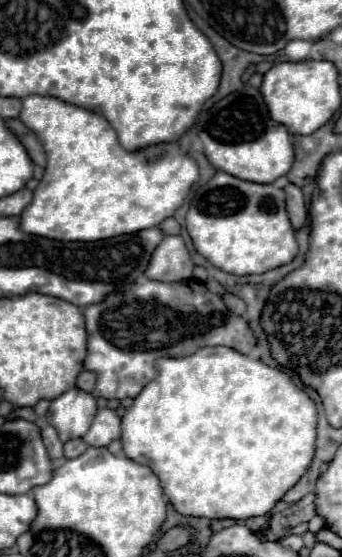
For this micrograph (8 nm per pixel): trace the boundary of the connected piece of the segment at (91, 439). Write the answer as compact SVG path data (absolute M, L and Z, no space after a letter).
M101 408L89 428L89 432L83 436L83 440L89 446L107 446L113 440L121 436L121 418L111 408Z

